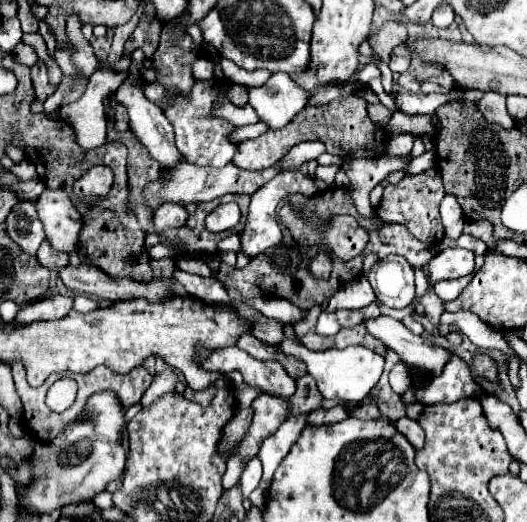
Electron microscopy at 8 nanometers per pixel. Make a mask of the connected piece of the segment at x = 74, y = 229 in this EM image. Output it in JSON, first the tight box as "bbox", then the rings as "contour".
{"bbox":[36,188,81,265],"contour":[[[46,188],[40,195],[36,207],[49,243],[53,243],[53,247],[59,251],[67,251],[71,255],[69,263],[81,265],[81,259],[77,255],[81,213],[73,207],[69,195],[65,191],[51,191]]]}

